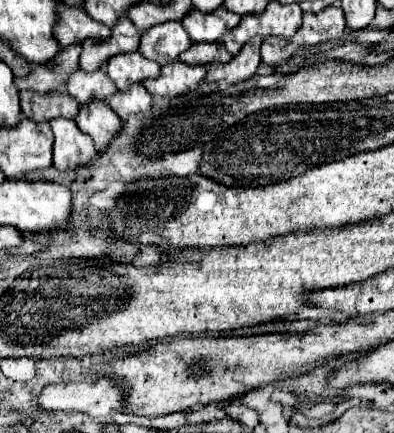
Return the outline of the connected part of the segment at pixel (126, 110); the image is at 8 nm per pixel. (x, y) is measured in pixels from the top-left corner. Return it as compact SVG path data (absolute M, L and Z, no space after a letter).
M134 83L132 89L118 91L116 95L112 95L112 99L108 99L108 105L122 121L126 121L132 113L146 113L152 105L152 95L144 89L144 85Z

